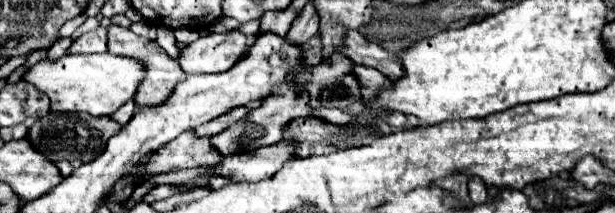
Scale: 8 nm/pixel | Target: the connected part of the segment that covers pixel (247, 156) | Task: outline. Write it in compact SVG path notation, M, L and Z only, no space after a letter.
M277 142L267 148L257 148L251 152L241 152L229 158L223 158L223 168L217 174L229 176L235 182L259 182L265 176L271 178L281 164L293 158L297 150L295 142Z

